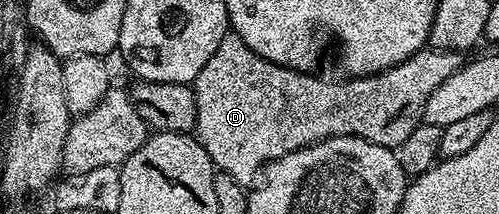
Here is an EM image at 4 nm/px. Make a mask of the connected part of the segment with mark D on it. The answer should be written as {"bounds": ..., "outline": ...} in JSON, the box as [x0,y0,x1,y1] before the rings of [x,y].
{"bounds":[193,31,464,187],"outline":[[[228,31],[225,39],[221,39],[221,47],[213,51],[213,59],[201,67],[193,82],[197,103],[193,133],[205,147],[216,170],[233,175],[233,179],[244,187],[250,186],[270,161],[330,137],[360,137],[394,150],[406,139],[409,131],[413,131],[413,127],[420,125],[429,95],[433,95],[433,91],[437,91],[437,87],[441,87],[441,83],[445,83],[445,79],[449,79],[449,75],[453,75],[464,61],[464,54],[424,47],[401,64],[380,73],[343,79],[347,81],[326,81],[323,77],[315,77],[314,72],[302,73],[269,63],[269,59],[261,59],[261,55],[257,55],[257,51],[248,47],[234,31]]]}

